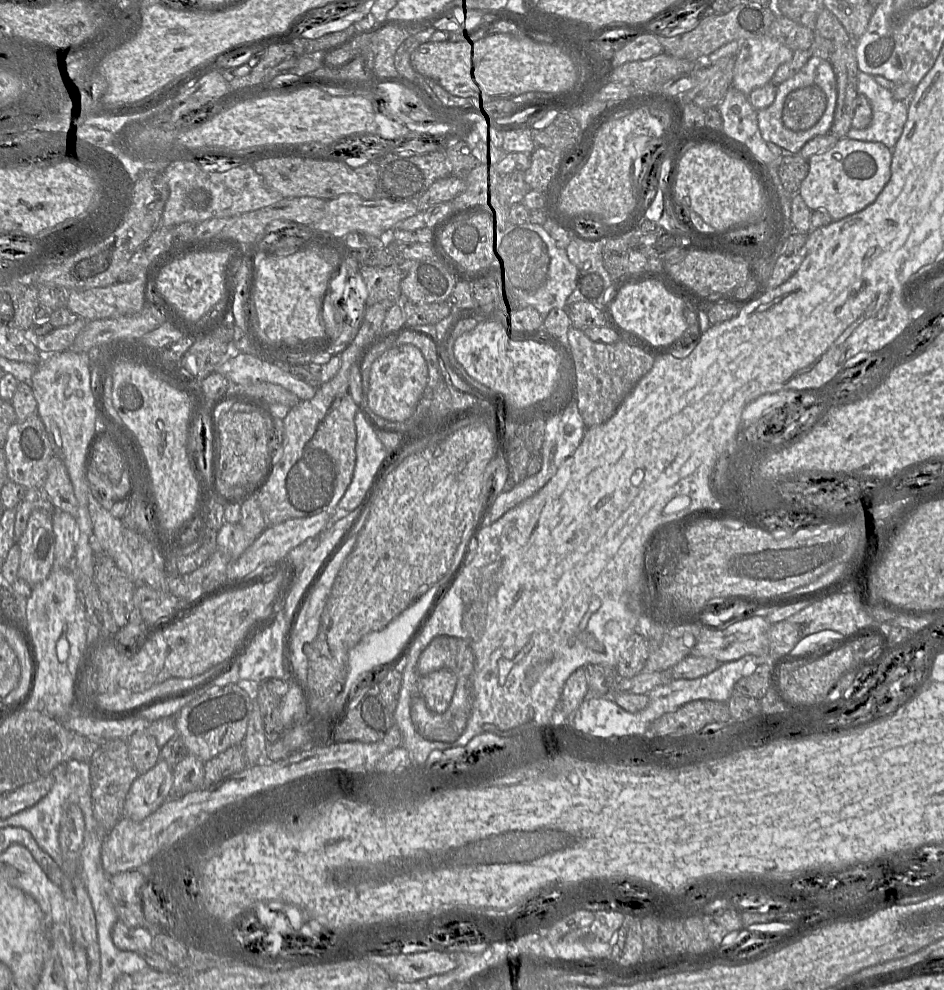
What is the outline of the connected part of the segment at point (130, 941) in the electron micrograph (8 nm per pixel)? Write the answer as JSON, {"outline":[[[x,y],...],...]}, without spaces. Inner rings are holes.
{"outline":[[[117,921],[112,929],[114,945],[123,951],[133,951],[138,954],[153,951],[153,935],[142,927],[131,927],[122,921]]]}

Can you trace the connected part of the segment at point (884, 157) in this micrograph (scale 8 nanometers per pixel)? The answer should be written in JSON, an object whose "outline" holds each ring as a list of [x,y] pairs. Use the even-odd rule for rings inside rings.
{"outline":[[[841,138],[825,152],[808,159],[808,174],[798,194],[811,211],[825,210],[833,221],[862,211],[877,199],[890,180],[892,150],[881,142]]]}

